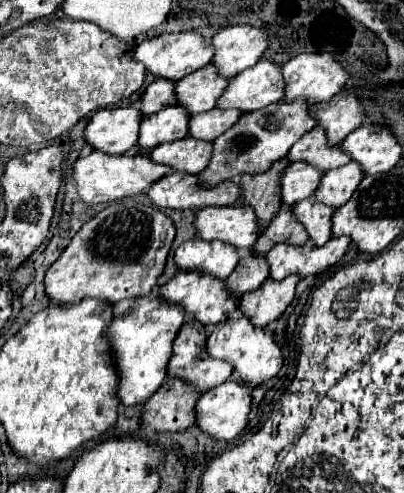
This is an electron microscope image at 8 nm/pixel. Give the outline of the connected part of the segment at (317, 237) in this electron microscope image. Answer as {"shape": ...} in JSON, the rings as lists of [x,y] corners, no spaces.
{"shape":[[[311,196],[307,200],[297,202],[293,206],[293,212],[297,220],[307,228],[309,238],[313,238],[317,246],[323,246],[331,238],[331,216],[335,214],[335,208],[325,206]]]}

